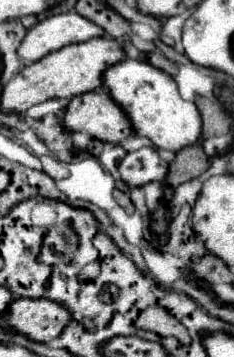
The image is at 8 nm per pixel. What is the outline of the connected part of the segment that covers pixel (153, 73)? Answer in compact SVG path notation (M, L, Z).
M122 60L104 70L102 82L108 86L112 100L128 116L134 136L148 138L156 148L178 152L184 146L196 144L202 132L200 112L194 102L180 98L174 78L142 60Z

